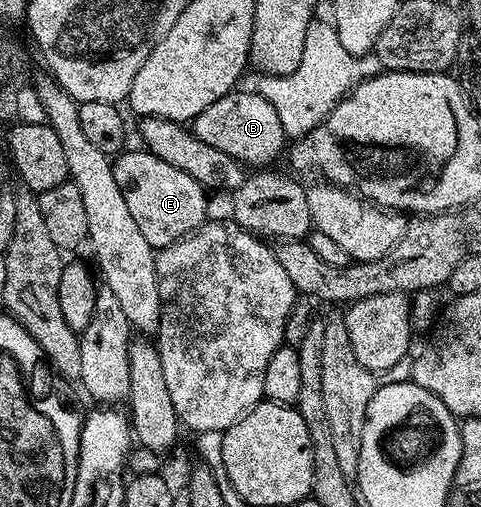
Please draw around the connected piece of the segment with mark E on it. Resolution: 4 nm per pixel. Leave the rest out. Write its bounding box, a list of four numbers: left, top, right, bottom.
[113,152,210,251]

